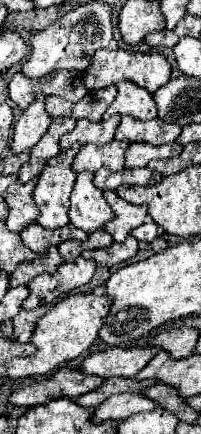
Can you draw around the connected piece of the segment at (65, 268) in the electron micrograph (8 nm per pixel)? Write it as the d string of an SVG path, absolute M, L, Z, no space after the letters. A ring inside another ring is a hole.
M78 257L72 263L62 263L56 273L42 273L38 277L34 277L26 287L28 287L28 297L22 303L24 309L36 309L42 305L50 305L54 303L58 297L88 285L92 275L96 271L96 263L94 261L86 261L84 257Z

